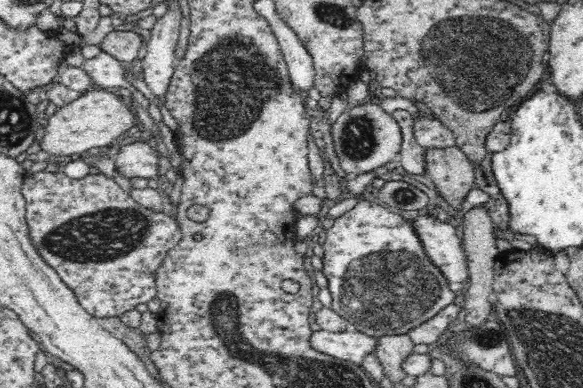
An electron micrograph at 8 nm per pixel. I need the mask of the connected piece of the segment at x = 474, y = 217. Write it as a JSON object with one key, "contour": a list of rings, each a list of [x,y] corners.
{"contour":[[[482,205],[475,206],[473,210],[467,212],[463,218],[463,226],[460,228],[460,234],[464,242],[465,253],[468,254],[468,279],[469,289],[465,292],[464,306],[465,322],[469,327],[482,325],[488,320],[493,306],[493,282],[496,278],[495,266],[496,259],[499,256],[497,240],[495,240],[495,229],[493,222]]]}

